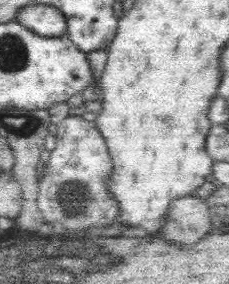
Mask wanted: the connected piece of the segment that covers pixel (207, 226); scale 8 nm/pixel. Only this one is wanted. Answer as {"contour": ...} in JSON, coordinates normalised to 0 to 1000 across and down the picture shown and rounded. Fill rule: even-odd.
{"contour":[[[860,687],[782,694],[755,708],[681,835],[838,863],[926,813],[926,771],[895,704]]]}

